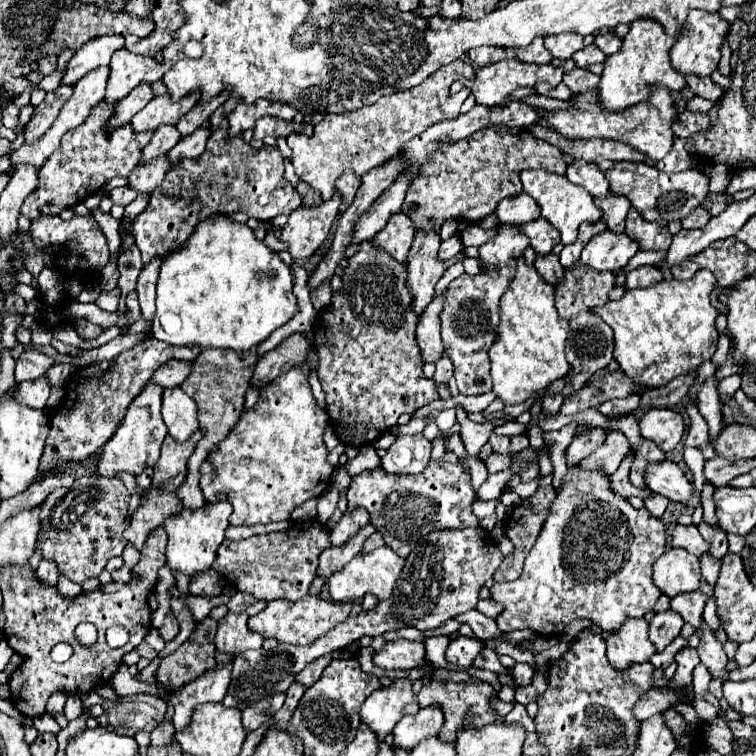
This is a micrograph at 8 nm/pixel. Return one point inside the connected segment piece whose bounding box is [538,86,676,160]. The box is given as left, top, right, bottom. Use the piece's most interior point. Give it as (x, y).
(646, 126)

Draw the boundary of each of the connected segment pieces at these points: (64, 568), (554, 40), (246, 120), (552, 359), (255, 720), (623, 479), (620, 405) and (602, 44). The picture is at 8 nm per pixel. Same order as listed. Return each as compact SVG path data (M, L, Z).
M100 474L76 478L70 488L60 488L44 500L38 550L44 558L56 560L60 574L76 584L100 576L106 562L112 556L120 556L126 546L124 530L130 520L128 500L130 492L120 478L106 478Z
M556 34L550 38L544 38L544 42L546 42L546 48L550 50L550 54L560 60L568 60L568 58L572 58L574 52L584 48L582 36L578 36L578 34Z
M264 98L250 106L246 106L246 102L238 102L238 106L228 114L230 136L236 136L248 128L254 128L256 120L262 116L278 116L290 122L294 120L296 110L292 106L286 106L286 102L270 102Z
M524 258L518 260L514 280L500 298L498 336L488 352L494 392L504 404L522 404L534 392L544 390L562 378L570 364L564 356L568 322L558 316L554 306L554 286L548 284L536 268L528 268Z
M274 694L270 698L262 698L262 702L256 702L254 706L248 706L246 710L242 710L242 726L246 732L256 730L258 726L262 726L268 718L272 718L284 704L286 694Z
M628 454L626 460L622 460L622 464L618 466L618 470L612 474L610 482L612 482L612 488L622 494L624 498L630 498L630 496L640 496L640 498L648 498L650 492L648 490L638 490L634 486L630 486L630 480L628 480L628 474L630 474L630 464L632 464L632 454Z
M632 394L630 398L620 398L620 400L604 402L604 404L598 406L598 410L600 410L604 416L610 414L610 412L620 412L620 414L624 414L624 412L636 410L636 408L638 408L638 402L640 402L640 396L638 396L638 394Z
M608 32L608 34L598 34L596 36L596 46L608 56L608 54L616 54L618 50L620 50L620 46L622 46L622 40L616 36L616 34L612 34L612 32Z

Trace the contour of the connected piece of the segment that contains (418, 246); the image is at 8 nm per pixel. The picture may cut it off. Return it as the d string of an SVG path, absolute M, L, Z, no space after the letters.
M440 232L416 234L408 254L408 286L414 292L414 312L422 314L434 296L434 286L452 262L440 262Z

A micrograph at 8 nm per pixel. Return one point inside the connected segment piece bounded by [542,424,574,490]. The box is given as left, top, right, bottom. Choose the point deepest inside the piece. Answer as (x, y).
(559, 441)

